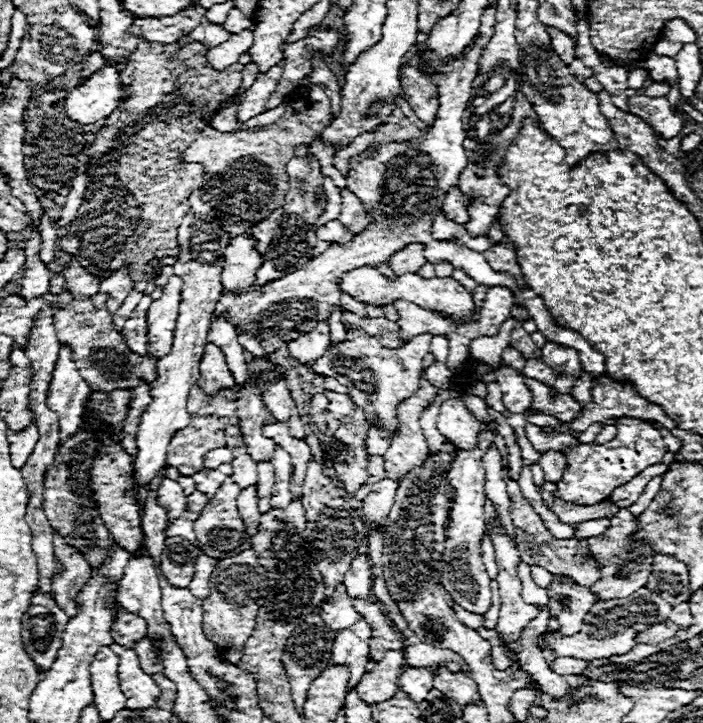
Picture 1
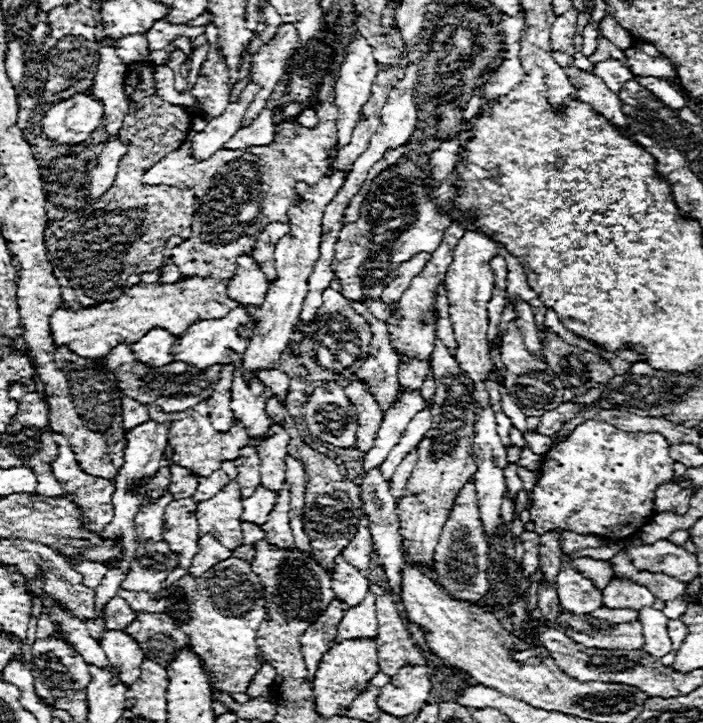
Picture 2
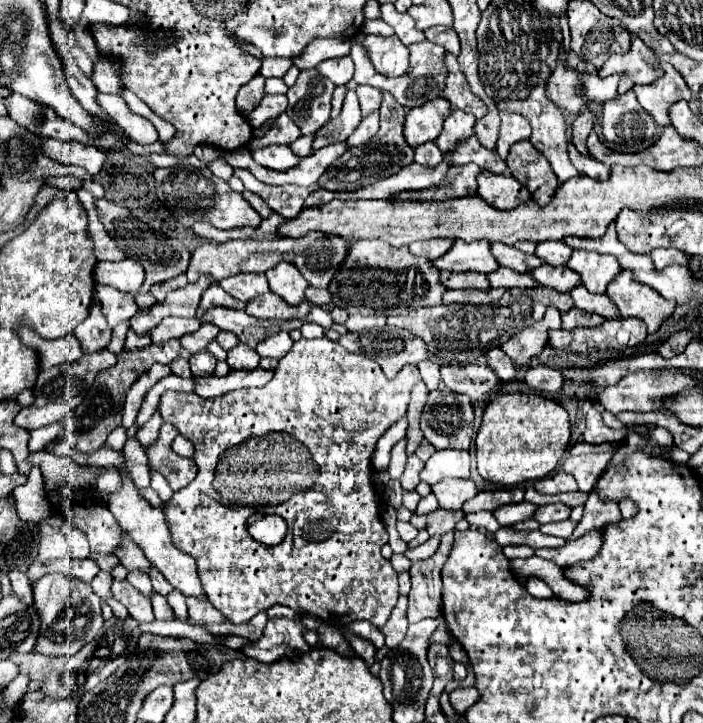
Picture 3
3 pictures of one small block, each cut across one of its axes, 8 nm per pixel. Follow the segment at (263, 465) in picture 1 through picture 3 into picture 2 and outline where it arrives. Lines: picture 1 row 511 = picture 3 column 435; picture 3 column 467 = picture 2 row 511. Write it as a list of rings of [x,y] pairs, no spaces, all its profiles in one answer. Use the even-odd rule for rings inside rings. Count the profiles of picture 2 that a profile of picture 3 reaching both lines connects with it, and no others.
[[[258,486],[250,498],[242,500],[244,510],[242,510],[240,520],[262,526],[274,506],[276,506],[276,492],[264,488],[264,486]]]

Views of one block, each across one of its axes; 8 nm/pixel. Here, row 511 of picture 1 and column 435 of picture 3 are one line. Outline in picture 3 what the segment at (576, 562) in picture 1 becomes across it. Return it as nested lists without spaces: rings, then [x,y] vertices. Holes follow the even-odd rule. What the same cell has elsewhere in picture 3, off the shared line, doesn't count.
[[[438,508],[430,514],[424,514],[424,516],[418,516],[418,514],[412,514],[410,518],[410,524],[414,528],[424,528],[428,530],[430,536],[442,536],[450,530],[454,530],[454,526],[464,520],[464,512],[462,510],[444,510],[444,508]]]

